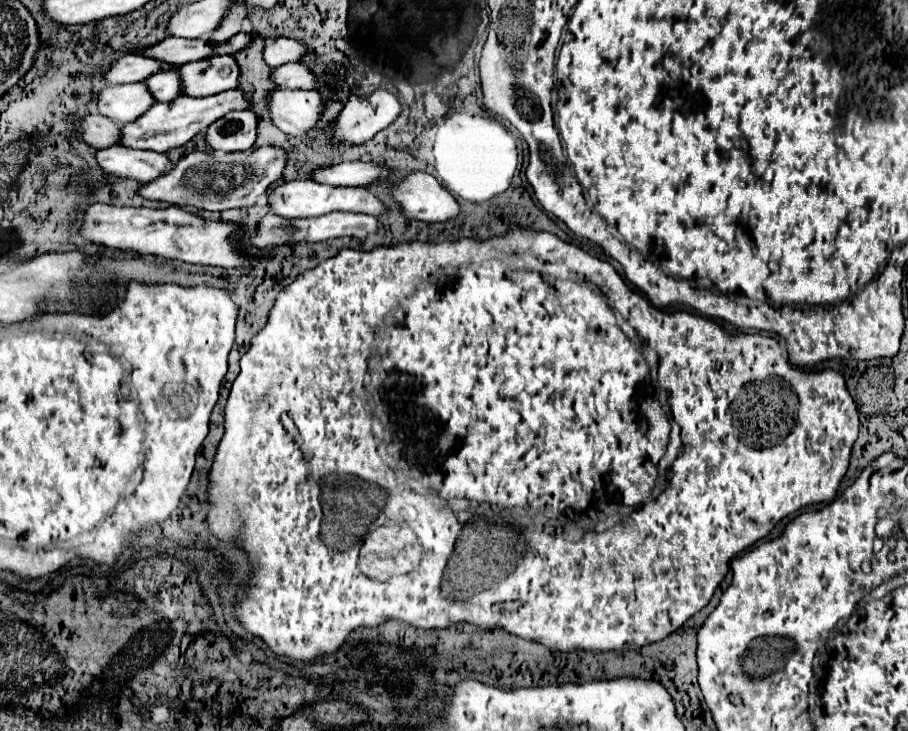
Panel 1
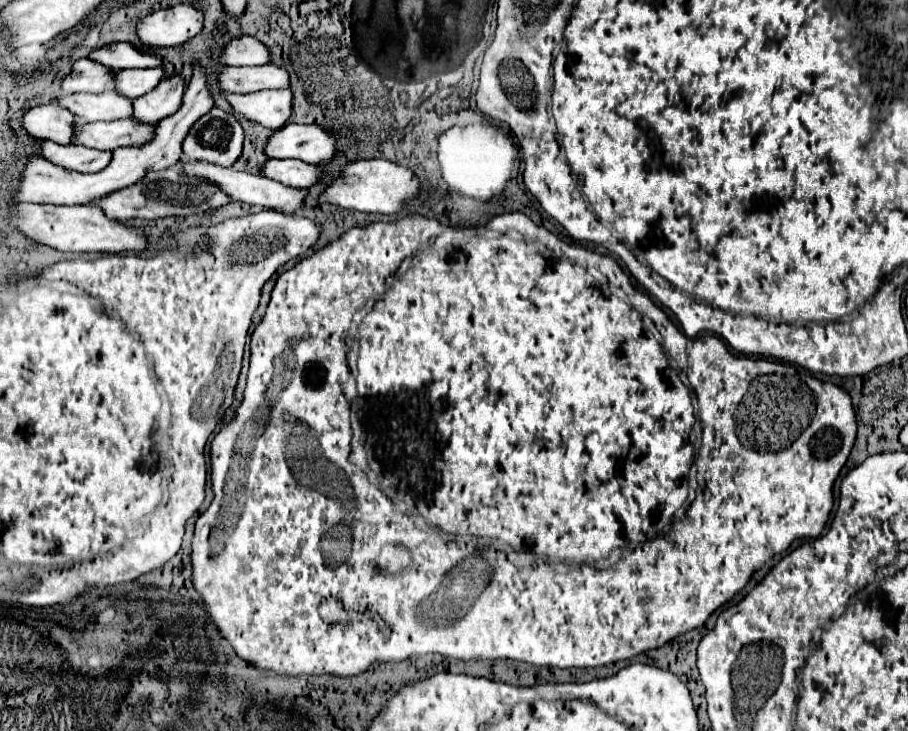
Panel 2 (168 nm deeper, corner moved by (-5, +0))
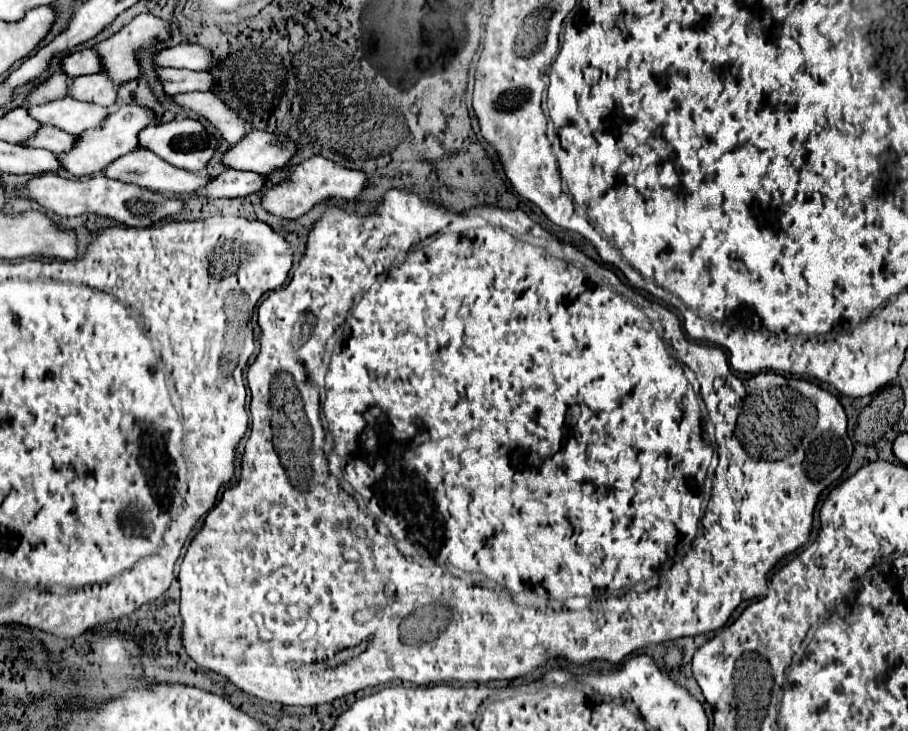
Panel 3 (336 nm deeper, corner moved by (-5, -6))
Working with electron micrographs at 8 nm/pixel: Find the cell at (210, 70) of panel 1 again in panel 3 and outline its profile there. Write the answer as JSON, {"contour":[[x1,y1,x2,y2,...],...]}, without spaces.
{"contour":[[123,105,119,109,115,109,101,127,97,129,89,129,83,131,77,145,69,151,69,153,61,153,61,165,63,169,67,169,69,173,73,173,75,177,83,177,83,175,95,175,99,171,105,171,105,167,109,163,113,163,113,159,119,159,121,155,127,155,129,151,133,151,137,147,137,135,141,129,155,125,157,123,157,113,151,107,143,107,143,105]]}

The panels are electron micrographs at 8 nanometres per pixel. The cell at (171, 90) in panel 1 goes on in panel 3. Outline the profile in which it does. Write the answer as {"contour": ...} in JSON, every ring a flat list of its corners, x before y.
{"contour":[[83,75,73,79,71,83,71,95,81,101,91,101,103,107,115,107,117,103,117,91,119,87,105,75]]}

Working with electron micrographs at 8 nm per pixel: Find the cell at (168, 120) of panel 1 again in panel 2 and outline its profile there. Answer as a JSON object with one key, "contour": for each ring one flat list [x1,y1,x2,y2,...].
{"contour":[[121,119,109,123,75,123,71,145,83,145,99,151,113,151,125,145,139,145,153,133,153,125,137,125,137,121]]}

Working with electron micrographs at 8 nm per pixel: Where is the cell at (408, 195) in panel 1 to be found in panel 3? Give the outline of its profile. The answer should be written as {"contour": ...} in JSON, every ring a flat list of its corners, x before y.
{"contour":[[313,157,297,167,291,169,291,177,283,181,281,185,269,189,263,197,263,209,277,217,287,217,287,219,299,219,307,211,311,211,315,205,325,203,327,199,345,199,345,201,357,201,367,187,369,177,363,171,357,169,347,169,341,163,323,159,323,157]]}

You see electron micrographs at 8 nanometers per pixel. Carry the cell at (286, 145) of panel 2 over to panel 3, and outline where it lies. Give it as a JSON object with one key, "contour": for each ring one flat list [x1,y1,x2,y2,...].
{"contour":[[251,131,247,137,235,143,231,151,227,151,223,165,231,169,269,175,277,169,287,167,293,155,297,155,297,147,293,147,293,143,289,143,289,139,285,139,283,135]]}

